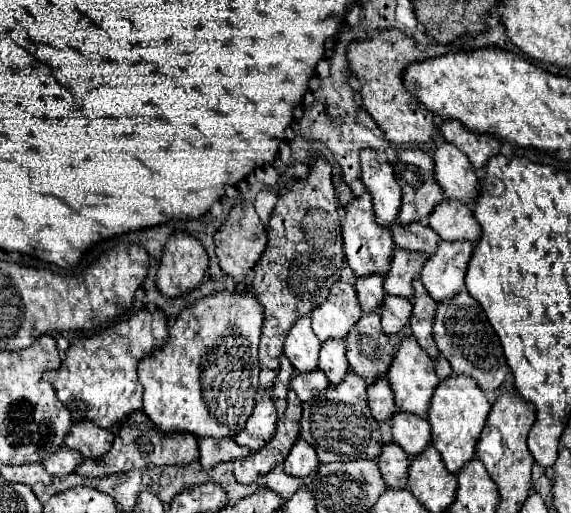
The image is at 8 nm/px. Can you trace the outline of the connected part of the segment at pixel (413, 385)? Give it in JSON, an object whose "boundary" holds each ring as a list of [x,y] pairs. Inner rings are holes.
{"boundary":[[[412,335],[404,337],[400,341],[398,351],[392,357],[392,365],[386,373],[386,379],[392,387],[396,407],[400,411],[408,411],[408,413],[414,413],[414,415],[426,415],[428,413],[432,391],[440,383],[440,379],[434,373],[434,359],[428,357],[426,351],[422,351],[422,347],[416,343],[416,339]]]}

